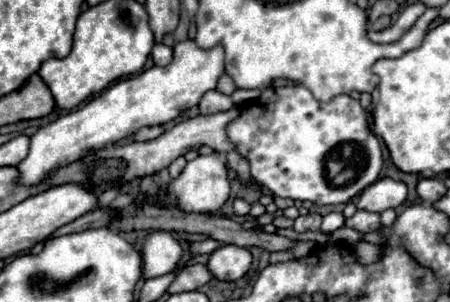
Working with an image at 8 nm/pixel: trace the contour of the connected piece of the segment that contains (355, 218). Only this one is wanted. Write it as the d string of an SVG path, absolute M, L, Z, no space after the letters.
M356 211L350 219L346 219L346 225L360 231L360 233L368 233L368 231L378 231L380 229L380 215L378 213L370 213L370 211Z

